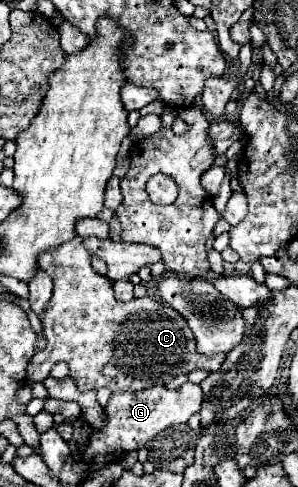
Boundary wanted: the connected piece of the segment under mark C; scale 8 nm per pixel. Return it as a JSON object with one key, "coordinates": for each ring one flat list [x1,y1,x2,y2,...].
{"coordinates":[[82,237,66,241,60,249,48,249,48,253,40,253,40,269,44,269,54,279,54,293,44,309,44,317,40,317,44,327,44,337,48,339,48,347,36,353,28,363,28,381,44,381,52,369,52,365,66,361,70,367,70,377,76,381,80,391,108,387,110,391,138,391,150,385,164,385,180,373,190,373,194,369,220,371,226,355,198,355,194,337,186,321,174,309,144,299,132,299,128,303,120,303,114,299,112,281,108,277,98,275,90,265,90,253,82,245]]}

